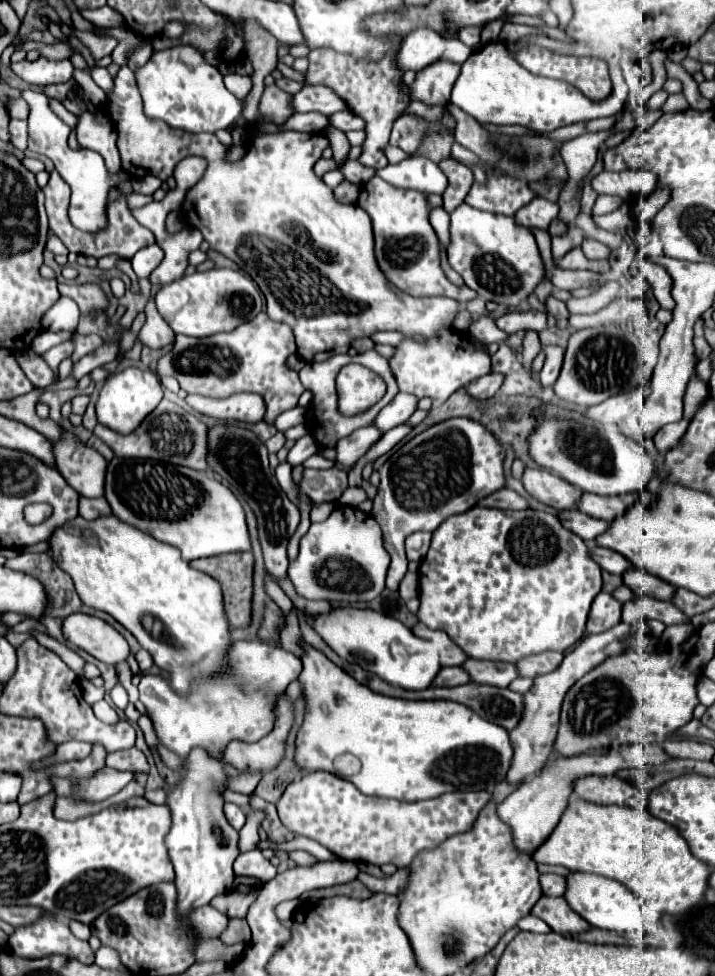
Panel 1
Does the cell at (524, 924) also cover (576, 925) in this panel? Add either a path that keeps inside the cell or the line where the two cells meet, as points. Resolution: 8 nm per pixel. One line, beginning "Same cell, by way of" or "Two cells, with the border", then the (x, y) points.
Two cells, with the border (531, 914), (535, 915), (536, 917), (540, 917), (540, 919), (543, 919), (551, 927), (551, 932)

